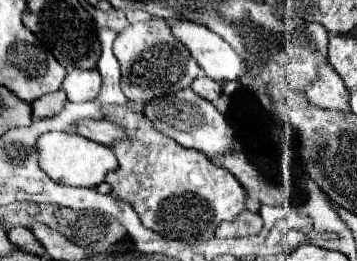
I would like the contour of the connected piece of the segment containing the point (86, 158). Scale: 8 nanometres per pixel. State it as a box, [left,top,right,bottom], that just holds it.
[36,132,116,186]

